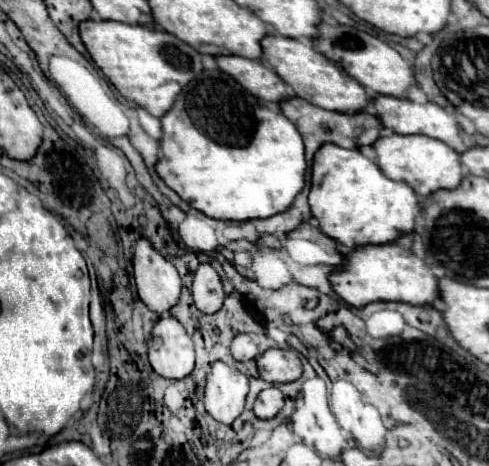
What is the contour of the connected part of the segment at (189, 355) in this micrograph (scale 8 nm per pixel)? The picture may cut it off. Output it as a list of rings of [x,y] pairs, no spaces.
[[[162,313],[148,341],[152,369],[168,379],[184,379],[194,369],[194,345],[184,325],[170,313]]]

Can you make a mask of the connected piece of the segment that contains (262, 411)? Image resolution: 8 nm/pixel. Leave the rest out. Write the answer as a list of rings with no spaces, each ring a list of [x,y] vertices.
[[[268,387],[258,395],[258,399],[254,403],[254,415],[260,419],[272,419],[282,407],[284,407],[284,397],[282,397],[280,389]]]

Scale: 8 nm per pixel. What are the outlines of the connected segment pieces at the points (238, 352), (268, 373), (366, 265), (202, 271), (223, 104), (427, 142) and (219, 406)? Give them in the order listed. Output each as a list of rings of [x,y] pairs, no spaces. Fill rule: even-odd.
[[[244,333],[236,335],[230,347],[232,347],[232,357],[236,361],[252,361],[260,353],[256,343],[254,343],[254,339],[250,335],[244,335]]]
[[[268,349],[258,359],[258,375],[268,383],[288,383],[302,375],[302,363],[292,349]]]
[[[396,243],[384,247],[356,247],[346,259],[346,265],[340,267],[340,275],[332,279],[332,287],[352,307],[364,307],[364,303],[374,301],[402,301],[416,307],[428,307],[440,297],[438,277],[432,273],[430,265]]]
[[[200,263],[194,273],[194,285],[192,285],[194,305],[202,313],[216,313],[224,303],[224,291],[222,281],[214,267],[210,263]]]
[[[204,71],[198,75],[176,99],[172,111],[162,117],[164,159],[156,163],[158,175],[174,189],[186,203],[204,215],[220,221],[250,221],[266,219],[284,213],[292,207],[296,195],[306,185],[306,155],[304,143],[294,127],[282,113],[258,105],[258,99],[244,91],[230,75],[222,71]]]
[[[390,135],[380,139],[374,151],[378,153],[378,167],[382,169],[382,173],[392,181],[408,183],[420,197],[430,197],[440,189],[456,189],[464,179],[464,167],[462,167],[460,155],[452,151],[452,147],[448,147],[446,143],[440,143],[438,139],[428,139],[426,135]]]
[[[216,361],[206,377],[204,405],[220,423],[232,423],[242,411],[250,389],[250,381],[236,367]]]

